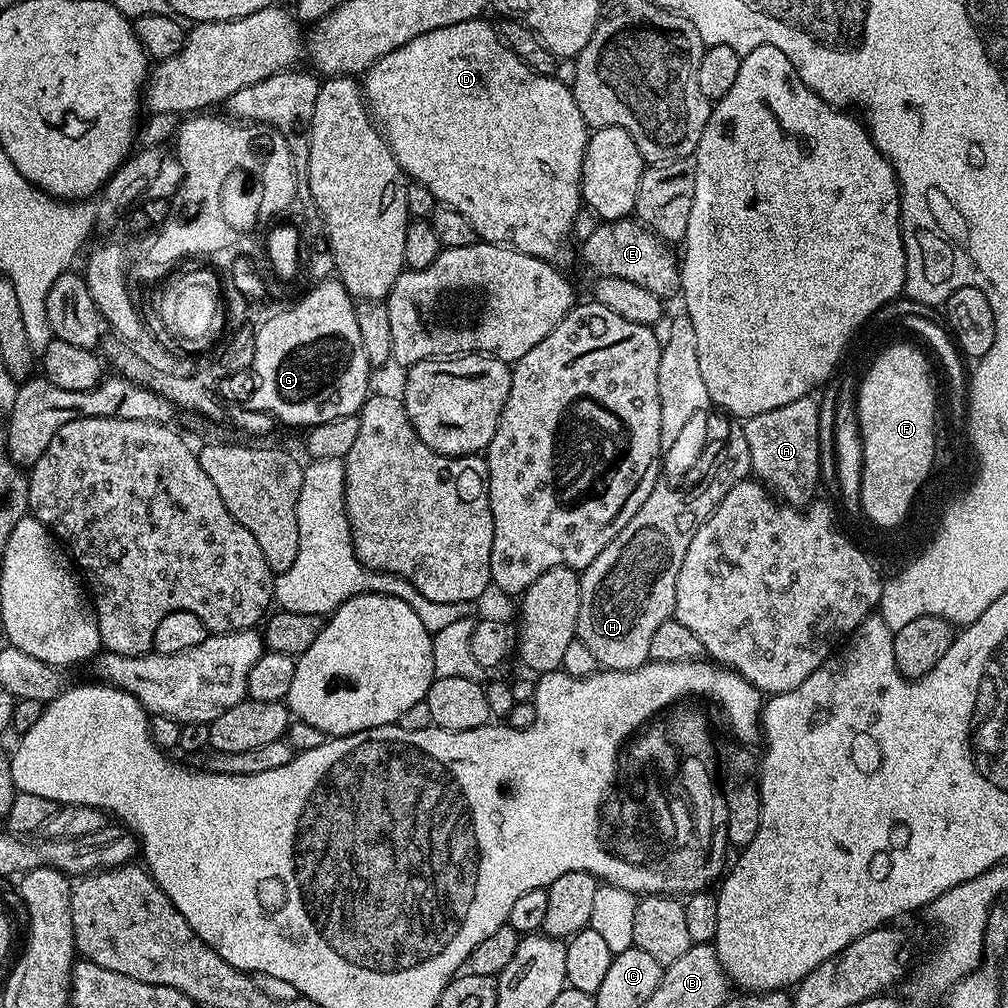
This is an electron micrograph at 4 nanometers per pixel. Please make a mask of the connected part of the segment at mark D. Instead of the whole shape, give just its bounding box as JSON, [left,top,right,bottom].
[362,18,590,266]

